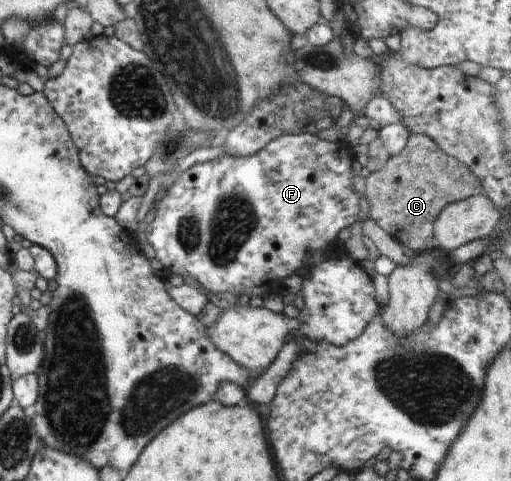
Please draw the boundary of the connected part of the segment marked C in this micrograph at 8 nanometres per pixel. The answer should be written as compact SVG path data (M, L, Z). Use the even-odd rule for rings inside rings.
M410 133L405 148L391 155L381 169L371 172L366 178L366 191L363 196L369 202L368 218L374 220L387 234L398 240L407 256L415 257L424 251L435 250L432 240L433 224L443 208L466 199L477 190L480 190L478 178L465 163L445 154L430 136Z

